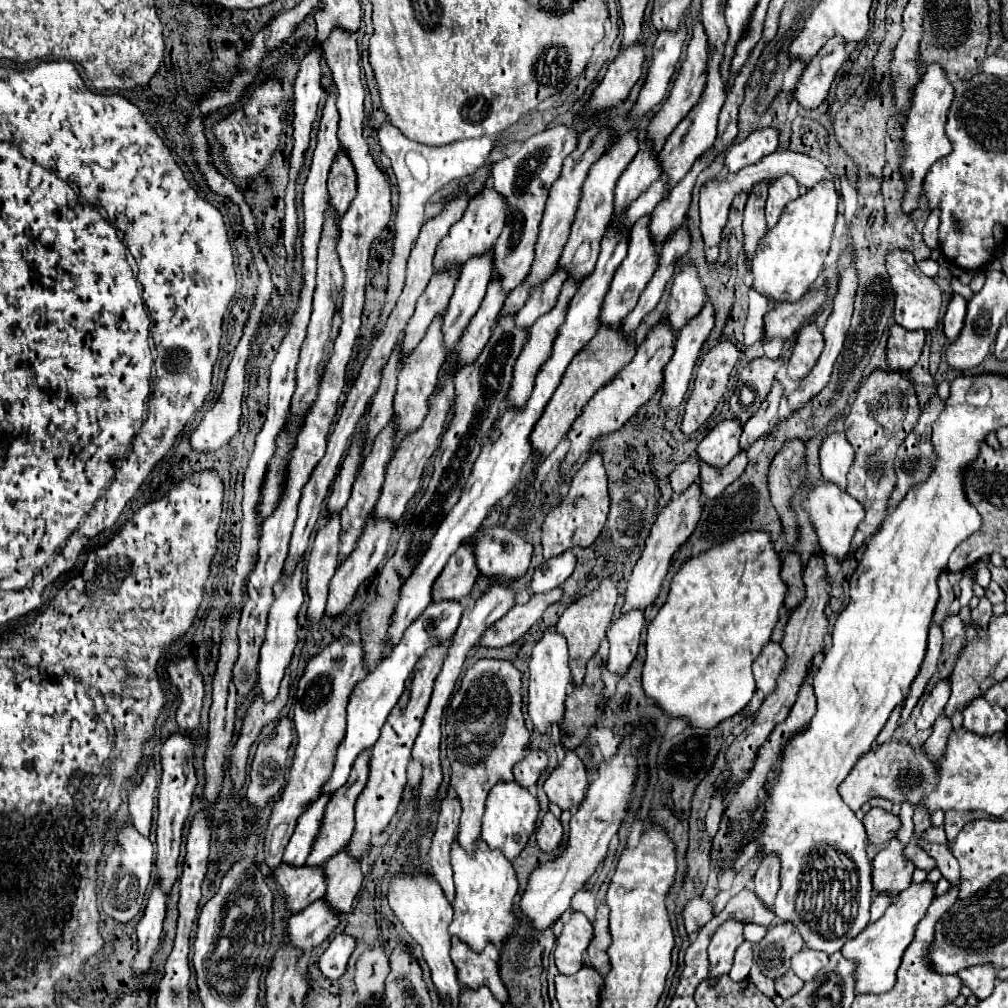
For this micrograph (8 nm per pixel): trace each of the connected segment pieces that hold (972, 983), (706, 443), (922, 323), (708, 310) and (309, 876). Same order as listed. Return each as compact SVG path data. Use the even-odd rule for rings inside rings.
M974 965L972 969L962 969L960 979L978 999L986 999L996 985L996 969L994 965Z
M736 417L722 421L702 439L696 449L696 455L716 467L728 465L740 453L740 435L742 425L740 421L736 421Z
M904 251L888 253L886 269L890 275L890 285L896 293L896 307L894 307L896 323L900 323L904 329L922 329L922 331L936 329L940 307L942 307L942 293L940 287L934 283L934 279L926 277L918 269L912 253L904 253Z
M706 301L700 315L694 317L676 337L674 355L664 367L662 397L660 397L660 407L664 411L676 409L682 403L684 393L688 391L694 365L700 357L702 343L708 339L712 327L714 327L714 309L712 303Z
M280 865L274 871L276 881L282 885L288 897L288 909L292 913L302 911L312 901L324 897L324 869L318 865L312 869L312 865Z

